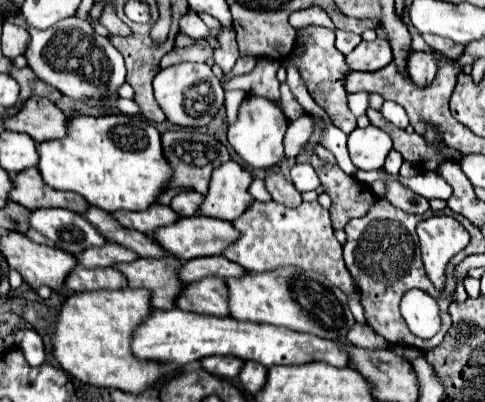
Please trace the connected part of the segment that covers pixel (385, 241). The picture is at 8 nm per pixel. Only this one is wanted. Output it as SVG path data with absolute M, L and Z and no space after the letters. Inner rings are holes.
M376 200L376 204L368 210L368 214L364 218L350 220L350 224L344 228L348 234L348 240L344 244L344 260L346 260L346 268L350 270L352 278L356 280L356 284L362 292L362 306L366 312L368 326L372 326L374 332L380 334L382 338L386 338L390 344L418 348L420 352L428 352L434 346L438 346L452 325L449 313L441 312L442 328L440 328L440 332L430 340L422 340L408 330L406 320L400 314L400 300L402 300L404 292L408 292L412 288L424 290L432 298L442 296L430 284L430 278L424 272L424 264L420 258L420 246L418 246L418 234L416 234L416 224L420 220L430 218L432 214L434 214L432 210L424 212L424 214L408 214L400 208L394 208L388 200ZM370 250L372 250L372 270L370 270L370 266L366 266L362 262L364 252L368 252L368 258L370 258ZM360 252L362 252L362 258L360 258Z

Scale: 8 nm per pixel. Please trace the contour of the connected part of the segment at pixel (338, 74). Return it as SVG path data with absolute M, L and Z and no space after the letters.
M308 26L308 28L304 28L304 34L302 34L304 50L302 52L294 50L286 58L286 62L292 62L298 68L302 80L308 86L308 92L312 94L315 102L330 114L334 126L338 126L344 134L350 134L356 128L356 116L348 108L348 92L344 88L344 78L350 72L350 68L344 62L342 52L336 50L334 40L336 38L334 38L332 30L320 28L320 26Z

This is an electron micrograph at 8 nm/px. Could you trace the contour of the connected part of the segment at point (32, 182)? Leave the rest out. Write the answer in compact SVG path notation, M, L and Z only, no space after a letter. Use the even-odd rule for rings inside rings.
M28 168L16 174L14 188L10 194L10 200L30 208L66 208L78 214L84 214L88 210L88 202L82 196L76 196L76 192L60 192L42 180L38 168Z

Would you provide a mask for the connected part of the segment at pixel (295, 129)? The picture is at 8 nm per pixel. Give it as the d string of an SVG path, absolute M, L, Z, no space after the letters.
M304 114L298 120L290 122L288 140L294 140L294 144L284 144L286 156L296 156L302 150L304 142L308 142L310 134L312 134L312 120L308 118L308 114Z

